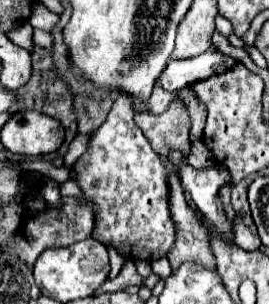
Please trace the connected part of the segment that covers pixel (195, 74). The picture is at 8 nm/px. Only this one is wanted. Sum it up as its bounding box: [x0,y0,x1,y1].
[157,49,237,91]

